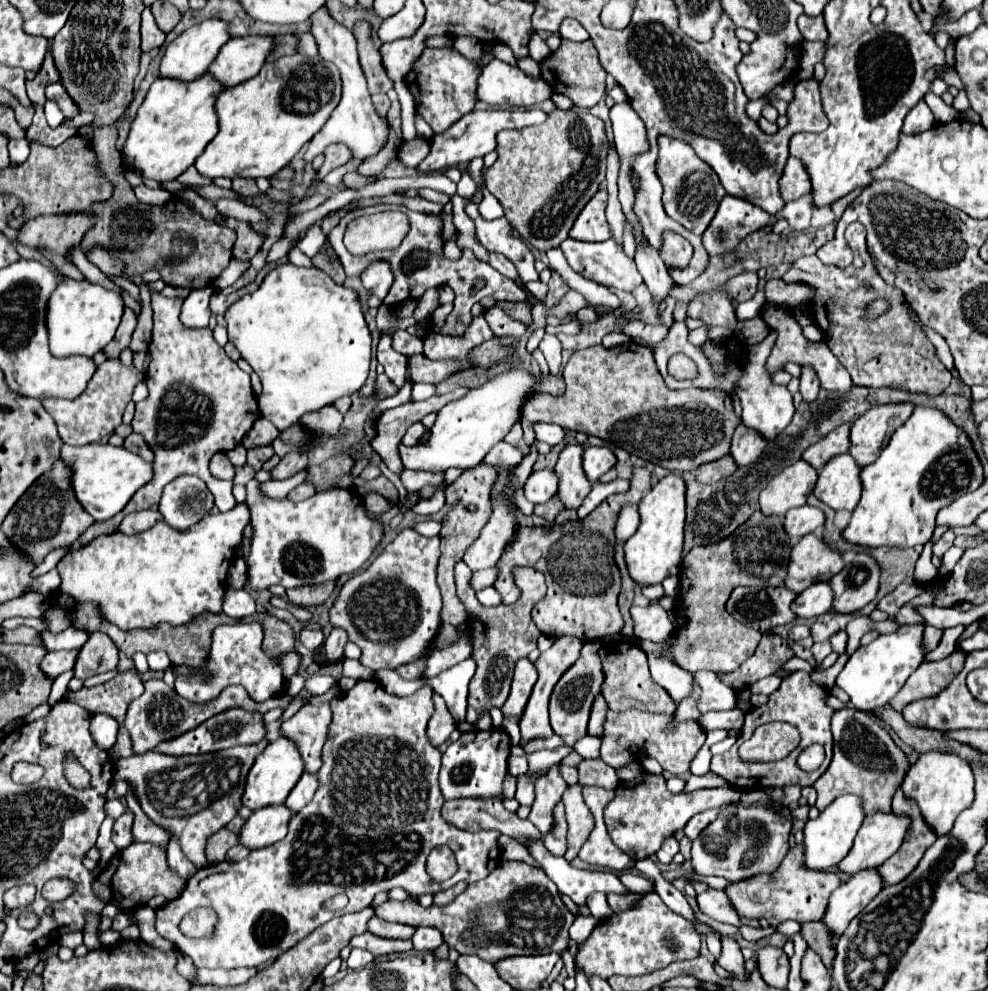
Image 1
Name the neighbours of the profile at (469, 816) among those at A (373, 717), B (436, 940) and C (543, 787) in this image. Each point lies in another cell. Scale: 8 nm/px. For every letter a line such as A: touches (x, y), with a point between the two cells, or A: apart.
A: touches (464, 829)
B: apart
C: touches (534, 826)

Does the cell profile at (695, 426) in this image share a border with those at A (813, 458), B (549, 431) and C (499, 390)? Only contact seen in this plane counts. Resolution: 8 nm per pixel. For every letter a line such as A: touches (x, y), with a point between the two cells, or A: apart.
A: apart
B: touches (552, 423)
C: touches (522, 403)

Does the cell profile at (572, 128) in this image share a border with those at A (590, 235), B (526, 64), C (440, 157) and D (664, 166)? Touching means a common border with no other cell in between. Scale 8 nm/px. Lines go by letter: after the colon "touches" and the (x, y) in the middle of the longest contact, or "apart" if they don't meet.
A: touches (583, 209)
B: apart
C: touches (518, 129)
D: apart

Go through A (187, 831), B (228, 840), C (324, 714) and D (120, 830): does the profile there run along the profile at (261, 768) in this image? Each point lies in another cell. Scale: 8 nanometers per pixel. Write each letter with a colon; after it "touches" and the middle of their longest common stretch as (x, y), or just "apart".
A: touches (248, 772)
B: apart
C: touches (296, 749)
D: apart

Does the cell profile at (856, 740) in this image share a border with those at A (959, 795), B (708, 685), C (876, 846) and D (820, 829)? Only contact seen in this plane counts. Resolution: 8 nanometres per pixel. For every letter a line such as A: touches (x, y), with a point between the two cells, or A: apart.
A: touches (904, 776)
B: apart
C: touches (879, 812)
D: touches (846, 794)

